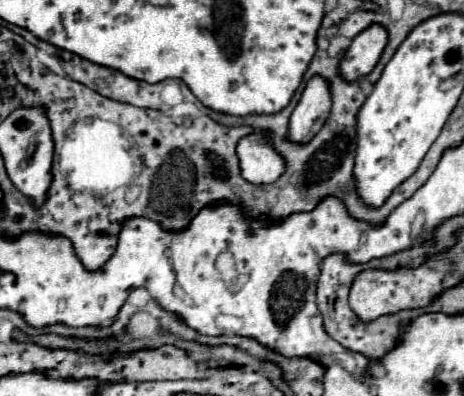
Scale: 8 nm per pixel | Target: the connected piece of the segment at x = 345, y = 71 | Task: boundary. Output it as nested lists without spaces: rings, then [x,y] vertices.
[[[373,24],[365,28],[361,34],[357,34],[351,42],[351,48],[347,48],[341,60],[343,78],[349,82],[355,82],[359,76],[369,74],[373,66],[379,62],[387,46],[387,40],[389,40],[389,34],[381,24]]]

